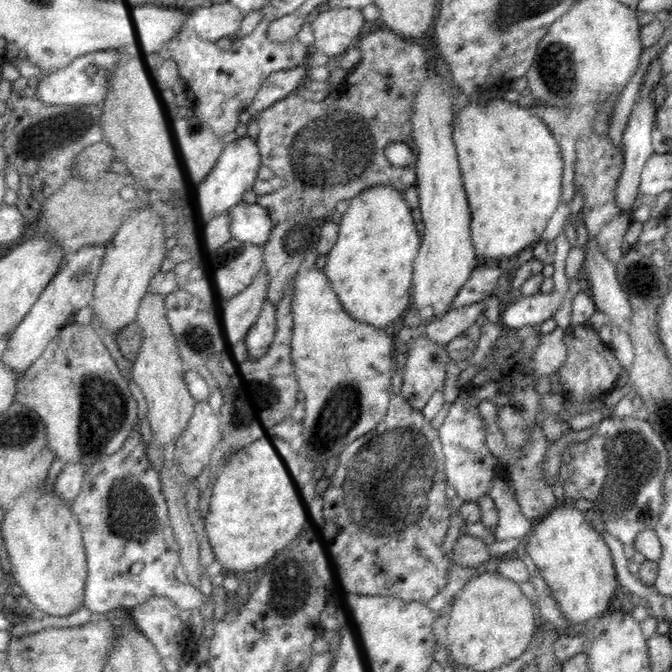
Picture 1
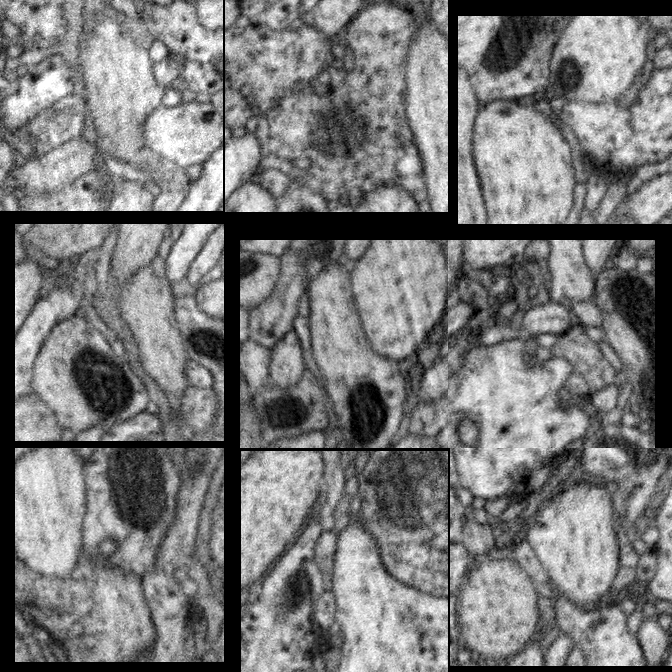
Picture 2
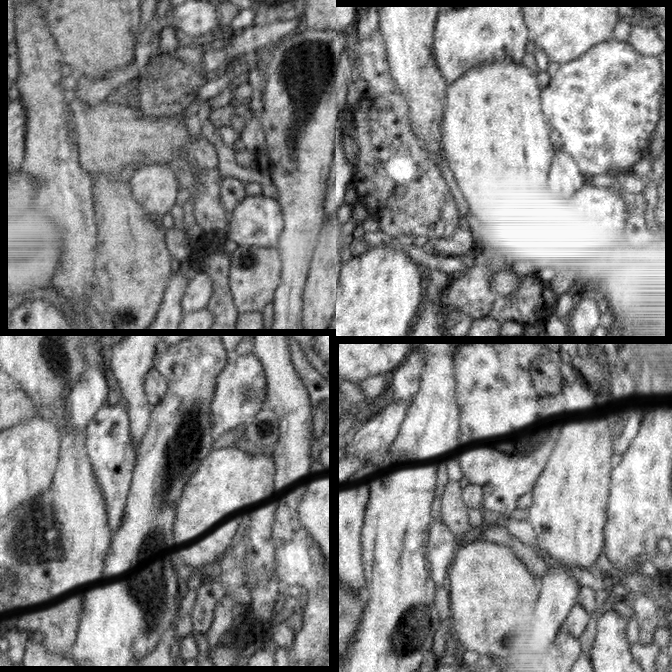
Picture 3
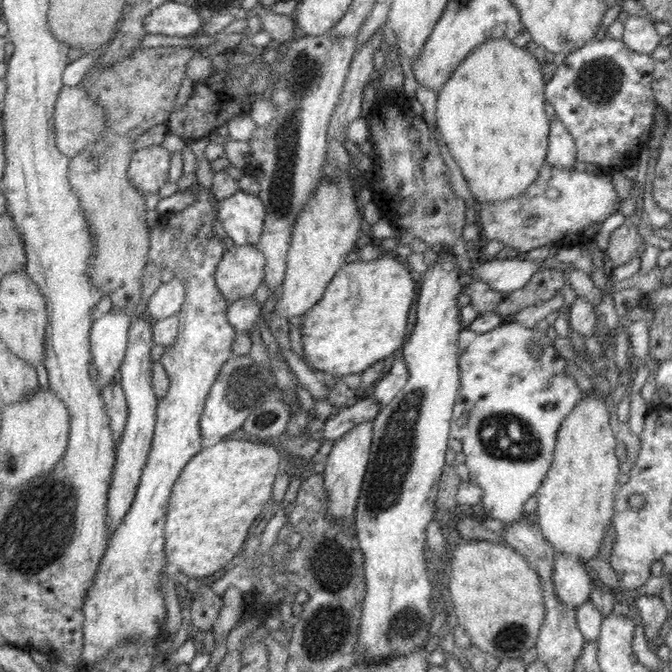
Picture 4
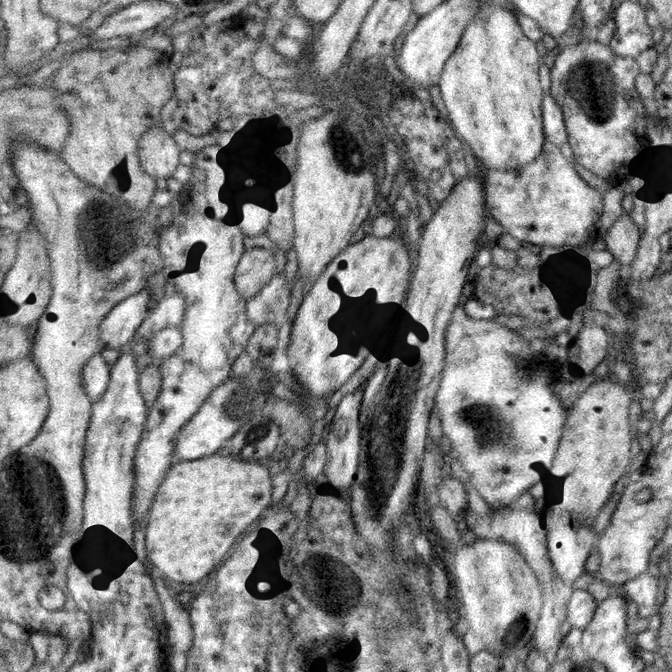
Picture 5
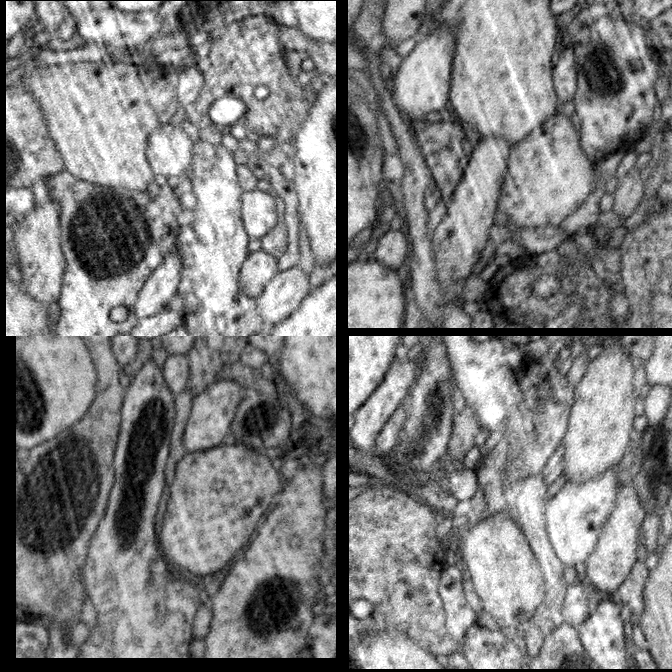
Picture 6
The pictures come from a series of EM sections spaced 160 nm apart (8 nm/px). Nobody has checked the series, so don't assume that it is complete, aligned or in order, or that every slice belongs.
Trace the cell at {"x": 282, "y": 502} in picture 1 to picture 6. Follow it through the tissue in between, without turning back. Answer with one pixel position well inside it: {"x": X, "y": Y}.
{"x": 215, "y": 500}

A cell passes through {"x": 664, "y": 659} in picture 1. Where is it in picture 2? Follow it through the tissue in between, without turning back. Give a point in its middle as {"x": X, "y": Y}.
{"x": 655, "y": 643}

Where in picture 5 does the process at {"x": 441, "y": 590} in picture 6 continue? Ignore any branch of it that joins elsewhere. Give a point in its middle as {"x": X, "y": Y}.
{"x": 456, "y": 660}

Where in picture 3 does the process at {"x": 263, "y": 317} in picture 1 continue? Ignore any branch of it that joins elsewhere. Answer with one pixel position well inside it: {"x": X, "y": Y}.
{"x": 241, "y": 388}

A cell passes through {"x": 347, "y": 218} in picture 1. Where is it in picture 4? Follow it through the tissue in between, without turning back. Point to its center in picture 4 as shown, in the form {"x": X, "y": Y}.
{"x": 361, "y": 323}

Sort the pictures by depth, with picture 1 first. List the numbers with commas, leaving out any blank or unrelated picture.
1, 2, 3, 4, 5, 6

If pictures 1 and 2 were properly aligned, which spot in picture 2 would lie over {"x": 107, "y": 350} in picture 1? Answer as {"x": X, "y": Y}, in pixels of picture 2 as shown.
{"x": 112, "y": 345}

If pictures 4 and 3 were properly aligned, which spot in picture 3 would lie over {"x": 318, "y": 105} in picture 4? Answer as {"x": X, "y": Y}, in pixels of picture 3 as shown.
{"x": 323, "y": 98}

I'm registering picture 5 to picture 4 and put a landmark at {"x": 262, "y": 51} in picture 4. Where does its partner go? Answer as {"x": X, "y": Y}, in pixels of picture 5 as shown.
{"x": 257, "y": 40}

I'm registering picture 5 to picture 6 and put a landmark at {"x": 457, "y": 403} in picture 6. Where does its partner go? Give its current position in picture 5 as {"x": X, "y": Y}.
{"x": 429, "y": 385}

